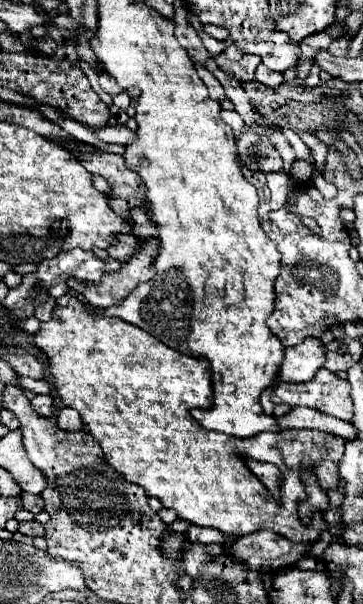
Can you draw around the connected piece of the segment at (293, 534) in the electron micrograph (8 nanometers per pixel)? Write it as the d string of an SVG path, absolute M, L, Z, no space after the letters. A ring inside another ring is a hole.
M71 298L69 306L65 308L53 308L51 320L43 322L41 330L33 334L33 344L49 360L51 384L55 386L63 406L75 408L81 414L83 428L99 442L101 450L105 452L105 460L109 460L109 464L119 474L123 474L127 482L145 488L147 496L155 496L165 508L175 510L179 520L195 526L217 528L227 536L245 536L257 530L273 530L297 544L311 544L323 530L329 530L321 514L313 514L309 526L299 520L297 504L307 496L299 472L309 468L317 474L323 490L335 488L339 478L337 466L345 450L345 438L319 430L263 432L253 438L235 438L205 430L189 414L189 410L211 406L211 370L207 360L181 356L177 350L167 348L145 330L123 320L89 314L77 298ZM245 456L259 462L271 462L281 470L285 476L281 486L281 504L271 498L269 490L245 466Z

